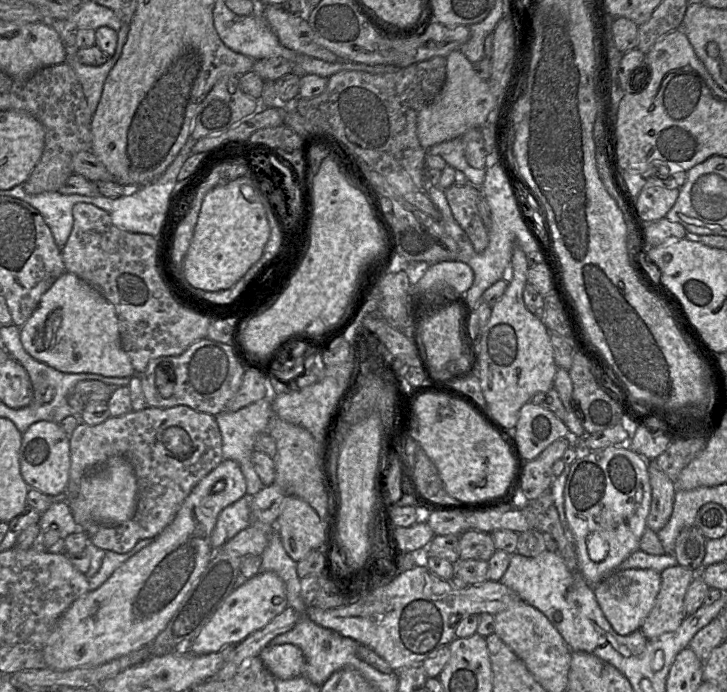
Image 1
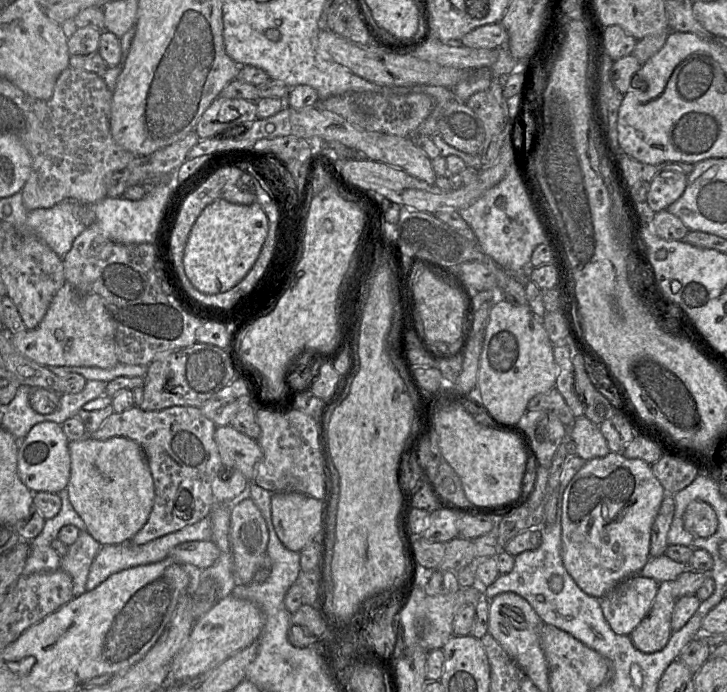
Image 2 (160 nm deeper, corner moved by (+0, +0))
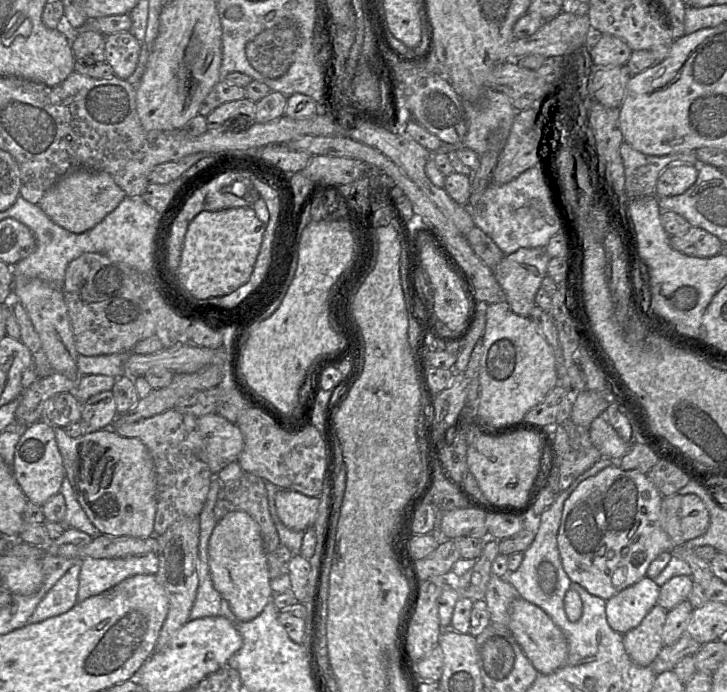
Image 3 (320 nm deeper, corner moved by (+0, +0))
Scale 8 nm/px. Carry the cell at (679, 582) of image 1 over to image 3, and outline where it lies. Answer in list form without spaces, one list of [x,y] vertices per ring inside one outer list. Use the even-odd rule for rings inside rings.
[[[656,604],[634,629],[623,635],[629,658],[641,667],[650,666],[662,650],[662,628],[668,611]]]

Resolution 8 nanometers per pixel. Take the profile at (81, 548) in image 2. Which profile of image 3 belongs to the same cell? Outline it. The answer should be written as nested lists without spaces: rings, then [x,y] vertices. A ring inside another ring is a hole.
[[[78,561],[53,585],[37,605],[29,624],[61,615],[77,604],[80,569],[81,561]]]

